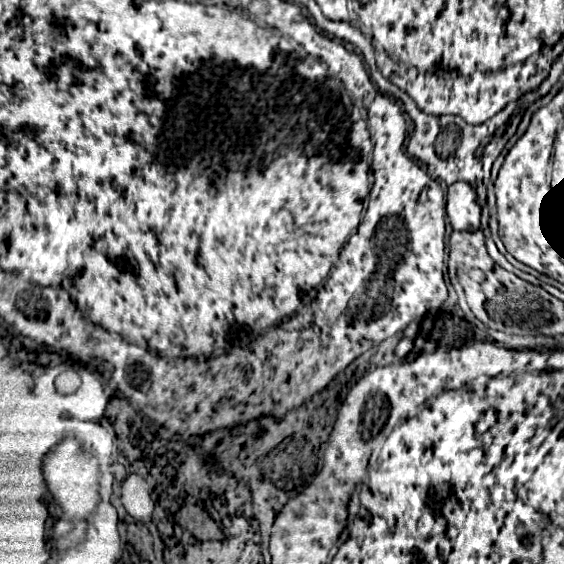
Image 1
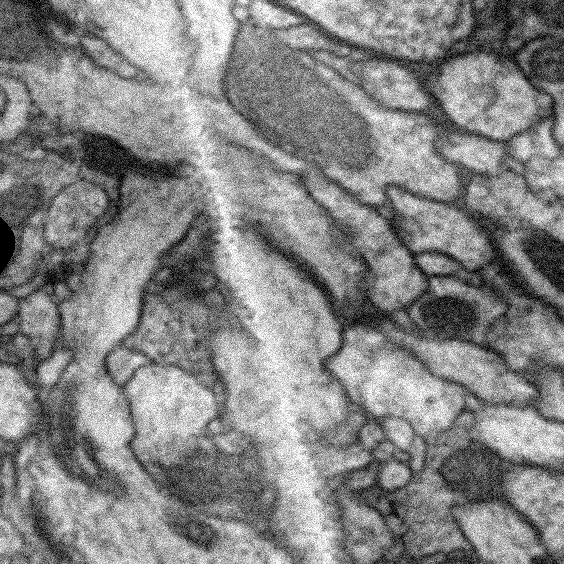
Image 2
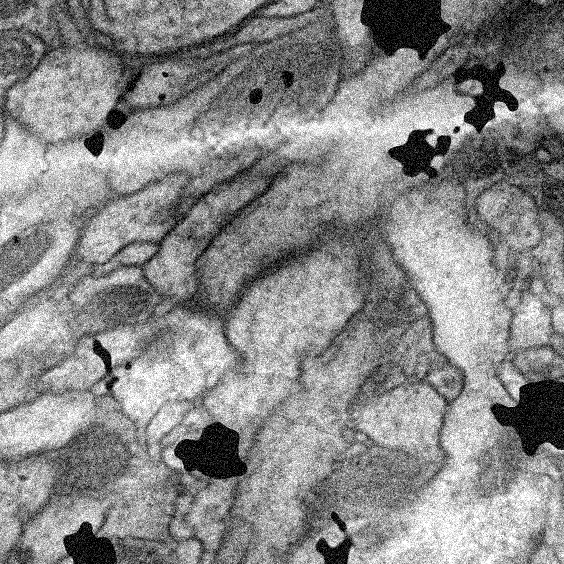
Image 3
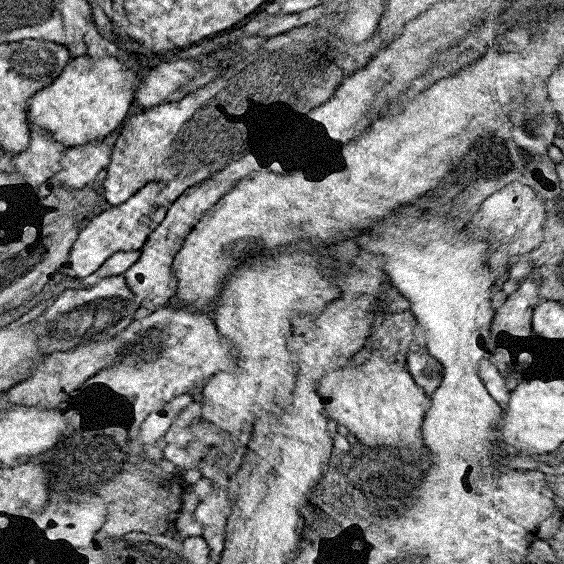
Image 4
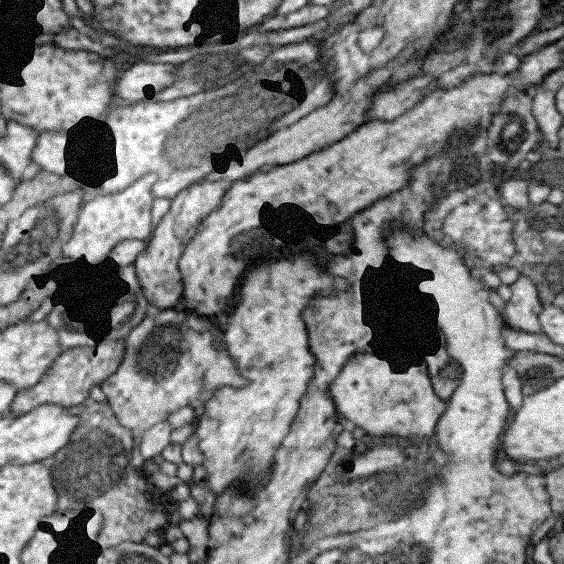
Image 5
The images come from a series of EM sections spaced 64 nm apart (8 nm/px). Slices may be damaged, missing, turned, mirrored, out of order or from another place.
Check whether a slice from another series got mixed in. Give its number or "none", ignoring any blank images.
1

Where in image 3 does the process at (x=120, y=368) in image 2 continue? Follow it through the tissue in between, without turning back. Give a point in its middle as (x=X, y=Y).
(x=450, y=382)

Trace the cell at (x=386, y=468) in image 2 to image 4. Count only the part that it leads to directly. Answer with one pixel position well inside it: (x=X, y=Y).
(x=178, y=455)

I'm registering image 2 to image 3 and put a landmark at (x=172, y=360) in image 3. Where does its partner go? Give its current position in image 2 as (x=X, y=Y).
(x=395, y=376)

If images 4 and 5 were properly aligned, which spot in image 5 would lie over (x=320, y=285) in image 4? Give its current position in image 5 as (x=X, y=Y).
(x=328, y=274)

